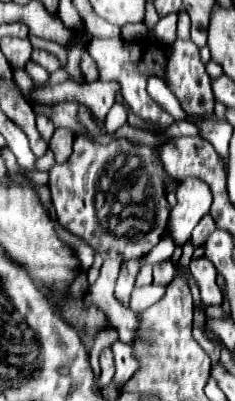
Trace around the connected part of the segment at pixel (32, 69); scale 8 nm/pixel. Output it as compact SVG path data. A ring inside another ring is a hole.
M29 61L25 69L27 69L27 73L31 75L31 79L33 79L35 83L47 83L47 79L49 79L49 73L47 73L45 69L41 69L39 65L33 65L33 63Z

